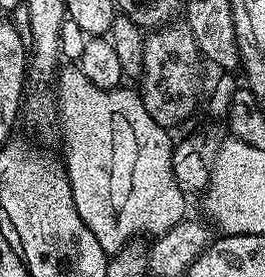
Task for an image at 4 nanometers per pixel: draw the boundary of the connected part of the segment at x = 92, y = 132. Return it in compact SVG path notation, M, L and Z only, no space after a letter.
M76 65L62 71L55 76L54 90L58 127L64 130L62 162L74 193L74 209L78 209L78 217L86 221L86 229L98 237L98 245L102 245L102 249L111 257L117 255L131 239L145 233L152 237L162 235L182 222L186 218L186 192L172 173L174 139L168 136L171 134L160 127L150 113L146 113L146 105L142 105L135 90L123 91L124 87L120 85L112 90L99 88Z

